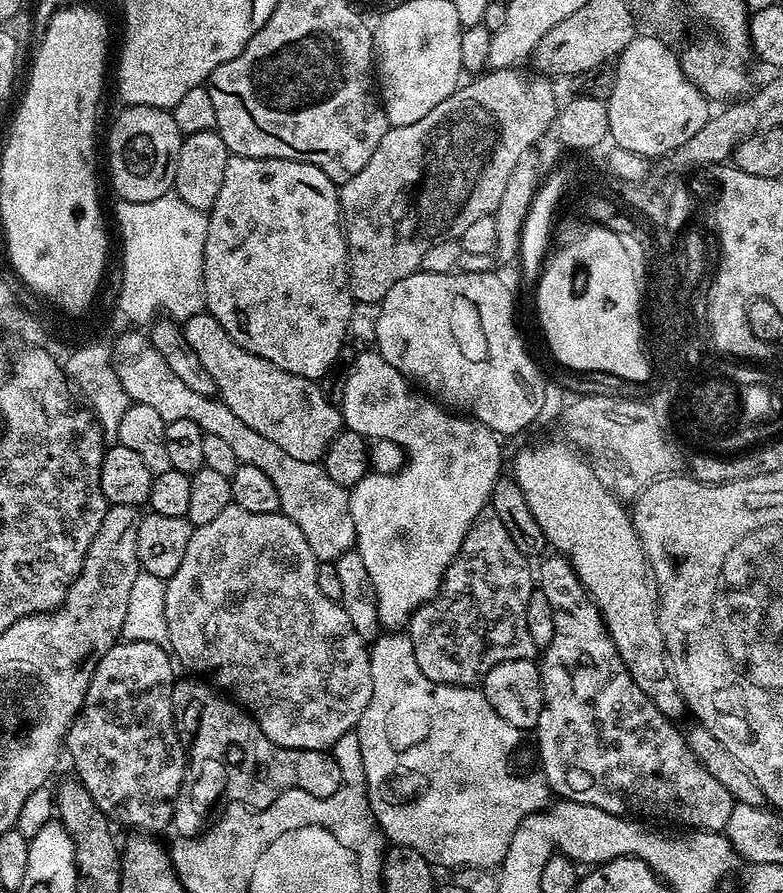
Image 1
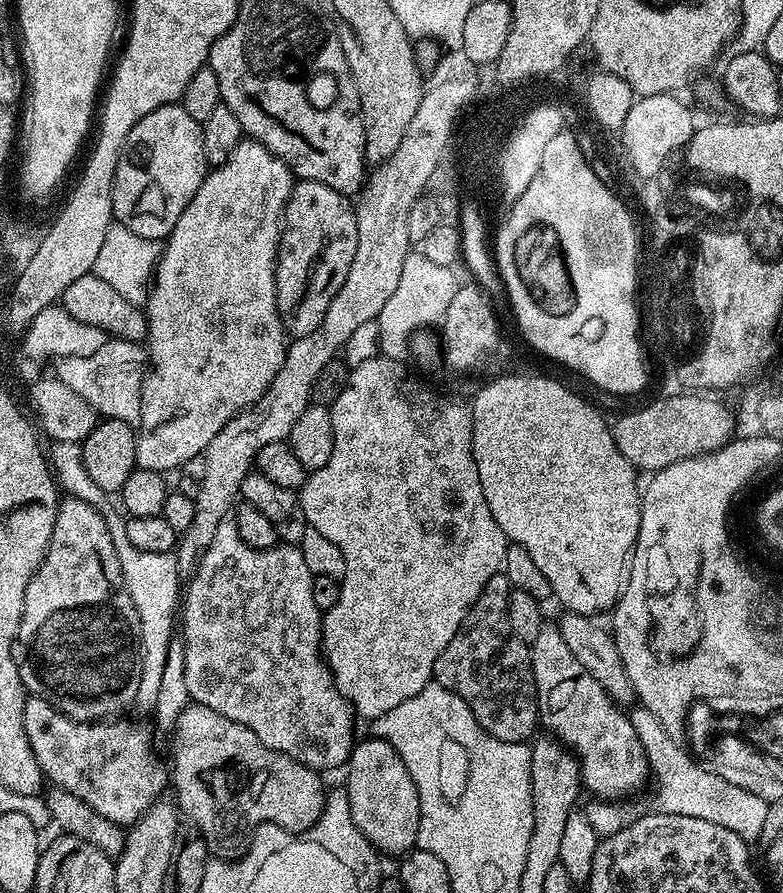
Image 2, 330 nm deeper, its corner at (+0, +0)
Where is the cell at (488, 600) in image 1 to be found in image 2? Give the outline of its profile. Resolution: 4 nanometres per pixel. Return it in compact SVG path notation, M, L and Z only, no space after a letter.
M503 571L486 582L458 634L450 638L450 646L438 654L432 675L435 683L464 699L482 729L503 742L523 744L537 735L540 706L536 702L529 645L519 640L510 626L508 599L513 591Z

